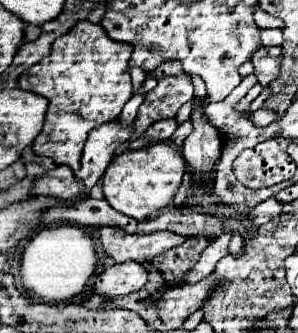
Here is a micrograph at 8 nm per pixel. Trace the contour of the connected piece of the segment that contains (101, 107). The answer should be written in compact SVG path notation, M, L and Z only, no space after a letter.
M79 21L71 31L61 35L47 57L25 69L19 87L49 99L43 131L33 141L37 155L51 157L57 165L79 169L81 153L91 129L119 117L123 105L133 95L129 77L129 57L133 47L109 39L101 25Z

